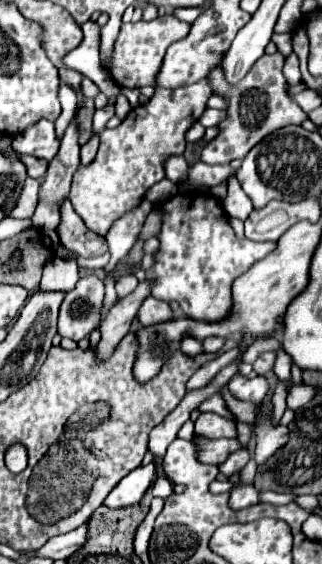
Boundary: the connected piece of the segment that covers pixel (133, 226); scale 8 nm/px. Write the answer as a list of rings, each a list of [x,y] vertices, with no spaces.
[[[144,199],[138,207],[130,209],[128,213],[124,213],[120,219],[116,219],[112,223],[112,227],[106,233],[106,241],[108,241],[108,247],[110,247],[112,259],[104,267],[104,271],[110,271],[118,263],[118,259],[122,259],[132,249],[142,225],[144,225],[144,219],[150,211],[152,211],[152,203]]]

